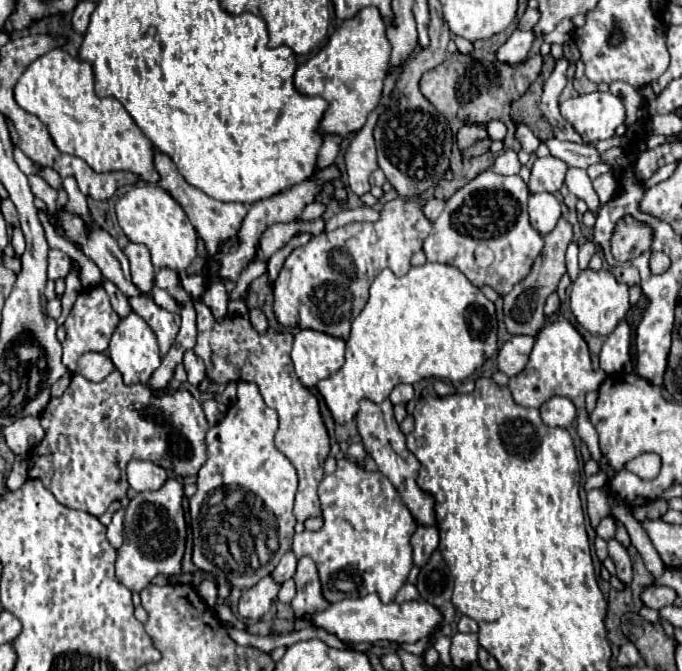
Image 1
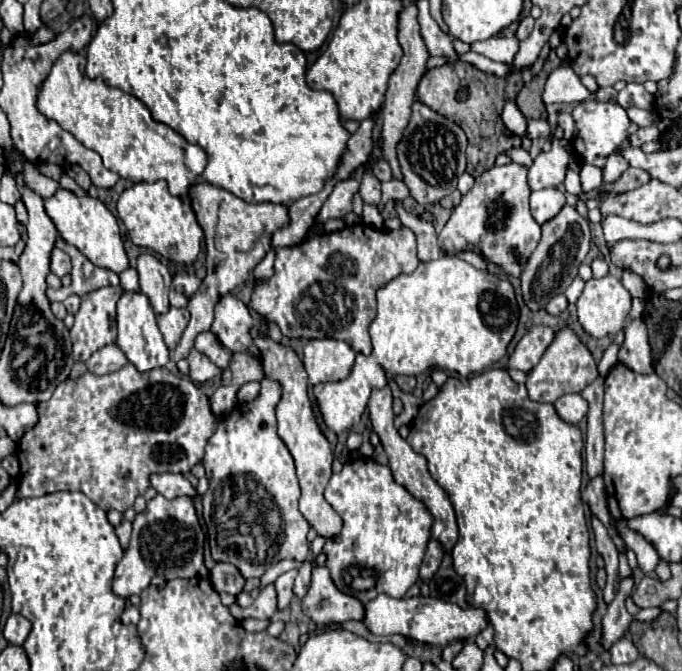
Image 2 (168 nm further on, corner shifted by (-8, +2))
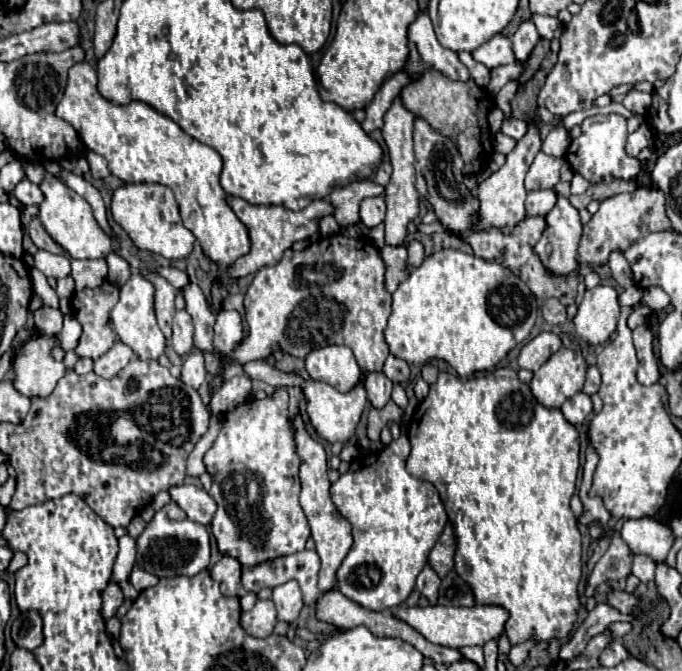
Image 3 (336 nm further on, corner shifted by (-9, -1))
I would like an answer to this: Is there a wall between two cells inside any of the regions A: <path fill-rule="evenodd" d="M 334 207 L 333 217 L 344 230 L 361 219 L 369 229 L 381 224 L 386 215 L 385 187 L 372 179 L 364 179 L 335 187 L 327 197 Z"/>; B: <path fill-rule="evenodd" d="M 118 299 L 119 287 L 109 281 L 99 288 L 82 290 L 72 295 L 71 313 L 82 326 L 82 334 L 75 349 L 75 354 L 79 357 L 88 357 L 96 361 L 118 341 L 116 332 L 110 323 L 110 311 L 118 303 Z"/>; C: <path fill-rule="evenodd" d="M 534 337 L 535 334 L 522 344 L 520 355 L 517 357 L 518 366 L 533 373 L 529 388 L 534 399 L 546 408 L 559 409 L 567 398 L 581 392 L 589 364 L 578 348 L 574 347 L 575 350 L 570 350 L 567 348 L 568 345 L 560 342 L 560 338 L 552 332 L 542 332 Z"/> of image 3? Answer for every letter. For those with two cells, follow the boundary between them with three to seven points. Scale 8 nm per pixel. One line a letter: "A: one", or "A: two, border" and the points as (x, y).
A: two, border (384, 193), (370, 195), (359, 204), (358, 213), (360, 218)
B: one
C: two, border (564, 345), (538, 369), (532, 372)

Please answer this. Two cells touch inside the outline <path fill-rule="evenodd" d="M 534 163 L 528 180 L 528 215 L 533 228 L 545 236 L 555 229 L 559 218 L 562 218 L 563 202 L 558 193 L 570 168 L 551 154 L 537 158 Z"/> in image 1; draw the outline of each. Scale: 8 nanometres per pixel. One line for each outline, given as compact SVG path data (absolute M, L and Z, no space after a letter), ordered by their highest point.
M551 154L548 157L537 158L534 163L528 180L530 194L546 192L559 195L569 166Z
M533 193L528 199L528 215L531 225L542 236L555 229L562 218L561 197L553 193Z

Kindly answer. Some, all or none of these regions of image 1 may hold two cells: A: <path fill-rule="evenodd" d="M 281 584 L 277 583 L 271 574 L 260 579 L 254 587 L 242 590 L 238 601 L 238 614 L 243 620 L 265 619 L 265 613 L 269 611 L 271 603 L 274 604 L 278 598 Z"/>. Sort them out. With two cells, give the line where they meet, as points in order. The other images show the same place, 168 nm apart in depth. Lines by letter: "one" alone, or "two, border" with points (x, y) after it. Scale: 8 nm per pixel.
A: one

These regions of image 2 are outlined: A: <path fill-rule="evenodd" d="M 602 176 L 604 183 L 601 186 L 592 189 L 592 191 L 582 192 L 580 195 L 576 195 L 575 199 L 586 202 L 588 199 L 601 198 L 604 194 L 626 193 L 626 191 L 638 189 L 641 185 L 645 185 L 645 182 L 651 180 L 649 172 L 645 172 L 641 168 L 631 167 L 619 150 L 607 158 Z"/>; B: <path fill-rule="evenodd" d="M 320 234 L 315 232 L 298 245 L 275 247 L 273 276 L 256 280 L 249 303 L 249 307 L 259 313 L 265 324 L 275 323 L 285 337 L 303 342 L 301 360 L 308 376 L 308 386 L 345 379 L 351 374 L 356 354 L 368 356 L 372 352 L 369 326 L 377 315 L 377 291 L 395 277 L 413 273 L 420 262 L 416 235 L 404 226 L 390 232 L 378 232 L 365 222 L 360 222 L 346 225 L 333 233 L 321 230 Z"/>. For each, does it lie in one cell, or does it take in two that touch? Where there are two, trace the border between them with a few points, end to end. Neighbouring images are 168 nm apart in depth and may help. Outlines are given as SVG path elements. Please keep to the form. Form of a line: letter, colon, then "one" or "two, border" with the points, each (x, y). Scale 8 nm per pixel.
A: two, border (630, 166), (615, 180), (604, 182)
B: two, border (303, 343), (307, 339), (332, 337), (344, 340), (356, 353)

